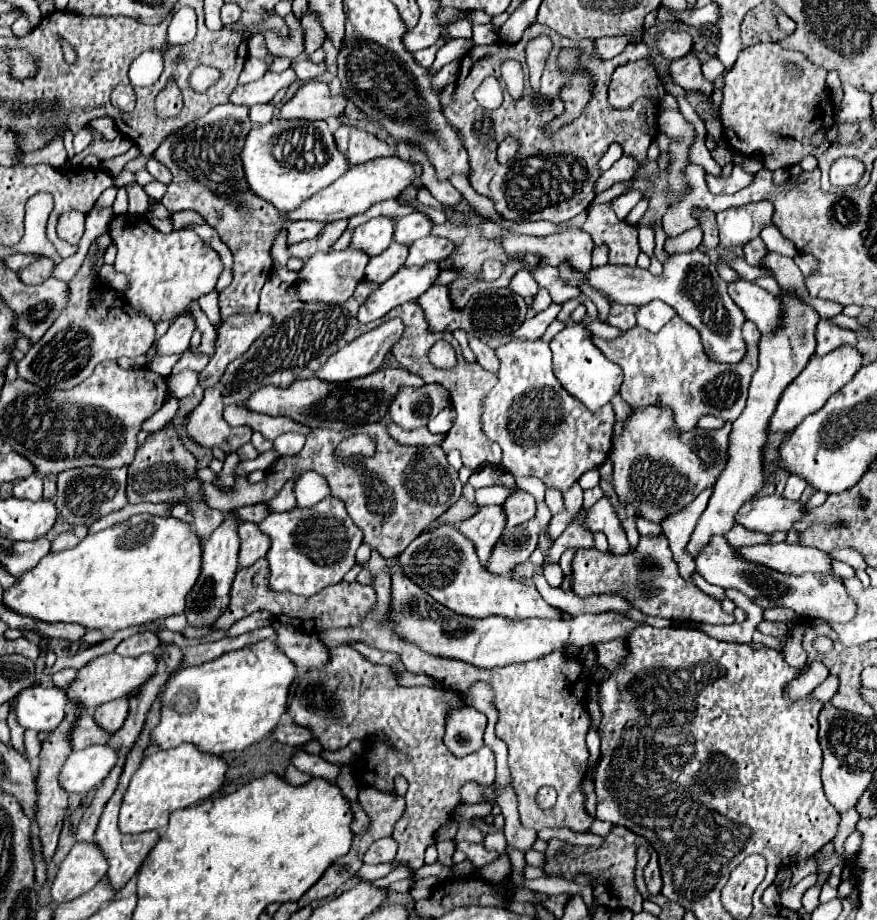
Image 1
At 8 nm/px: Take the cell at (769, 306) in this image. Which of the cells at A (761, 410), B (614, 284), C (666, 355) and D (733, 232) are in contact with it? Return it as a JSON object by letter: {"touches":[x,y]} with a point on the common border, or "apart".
{"A":{"touches":[782,317]},"B":{"touches":[735,303]},"C":{"touches":[756,326]},"D":"apart"}

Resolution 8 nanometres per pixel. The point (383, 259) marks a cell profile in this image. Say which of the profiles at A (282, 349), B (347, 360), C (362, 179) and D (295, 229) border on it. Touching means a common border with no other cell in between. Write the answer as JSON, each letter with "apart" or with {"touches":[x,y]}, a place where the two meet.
{"A":{"touches":[371,281]},"B":"apart","C":"apart","D":"apart"}

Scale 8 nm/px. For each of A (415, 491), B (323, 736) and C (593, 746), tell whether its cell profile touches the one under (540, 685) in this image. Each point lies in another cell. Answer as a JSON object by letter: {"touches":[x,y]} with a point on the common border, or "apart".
{"A":{"touches":[382,556]},"B":{"touches":[450,688]},"C":{"touches":[587,749]}}

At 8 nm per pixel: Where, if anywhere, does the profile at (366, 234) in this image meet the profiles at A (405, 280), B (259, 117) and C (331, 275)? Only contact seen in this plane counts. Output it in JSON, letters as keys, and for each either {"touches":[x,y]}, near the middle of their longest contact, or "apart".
{"A":"apart","B":"apart","C":{"touches":[360,251]}}

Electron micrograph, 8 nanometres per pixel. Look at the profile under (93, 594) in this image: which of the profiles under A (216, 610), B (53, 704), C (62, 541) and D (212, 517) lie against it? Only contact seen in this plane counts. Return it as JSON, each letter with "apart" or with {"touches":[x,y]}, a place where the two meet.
{"A":{"touches":[196,580]},"B":"apart","C":{"touches":[67,547]},"D":{"touches":[194,531]}}

